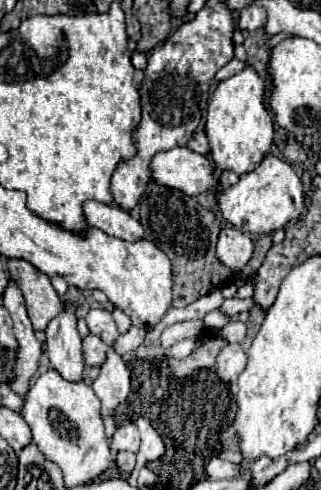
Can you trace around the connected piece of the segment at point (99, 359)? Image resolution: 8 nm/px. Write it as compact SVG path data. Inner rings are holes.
M94 334L86 336L84 338L84 360L86 360L86 366L102 366L104 360L106 360L106 350L108 346Z

